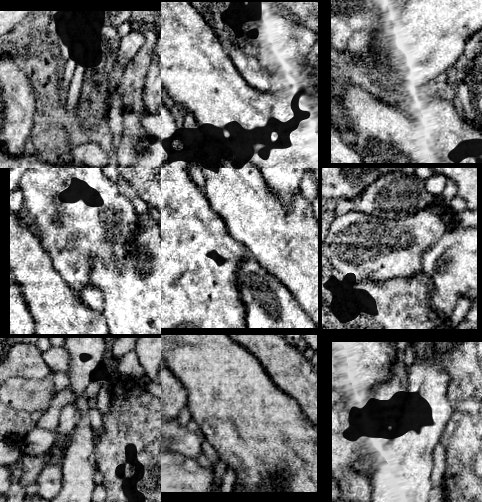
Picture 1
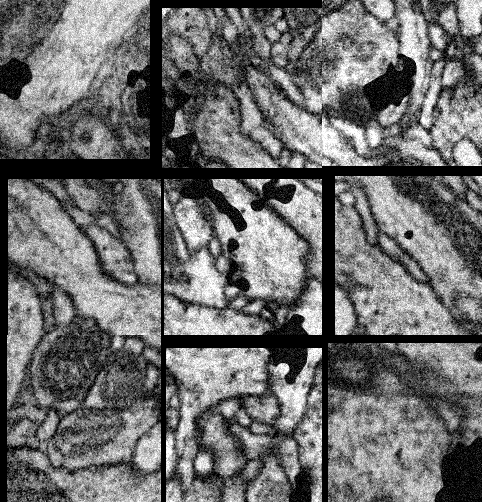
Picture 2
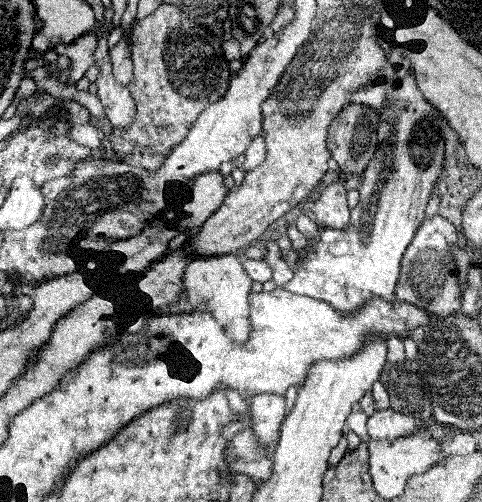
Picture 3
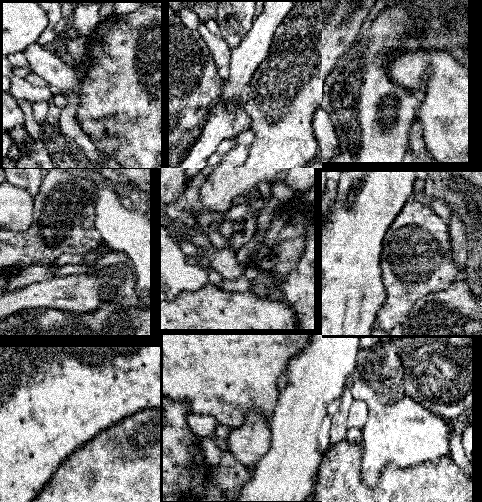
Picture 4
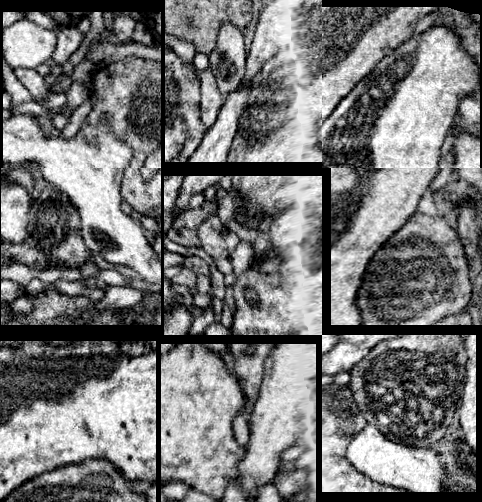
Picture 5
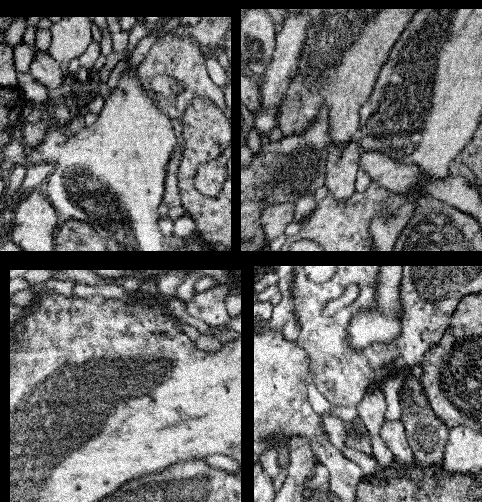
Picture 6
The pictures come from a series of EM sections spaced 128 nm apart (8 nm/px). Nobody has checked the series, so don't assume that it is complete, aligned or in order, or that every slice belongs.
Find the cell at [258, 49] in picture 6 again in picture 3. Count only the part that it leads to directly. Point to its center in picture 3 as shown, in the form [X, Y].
[255, 5]

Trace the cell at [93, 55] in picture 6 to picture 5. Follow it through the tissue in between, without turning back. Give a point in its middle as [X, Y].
[69, 37]

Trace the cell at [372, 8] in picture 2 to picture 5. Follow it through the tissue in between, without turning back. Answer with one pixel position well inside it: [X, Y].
[124, 25]

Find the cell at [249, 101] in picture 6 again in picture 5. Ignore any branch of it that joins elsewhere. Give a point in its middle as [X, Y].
[212, 103]

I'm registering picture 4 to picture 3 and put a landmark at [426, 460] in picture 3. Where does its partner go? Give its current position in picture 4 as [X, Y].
[405, 449]

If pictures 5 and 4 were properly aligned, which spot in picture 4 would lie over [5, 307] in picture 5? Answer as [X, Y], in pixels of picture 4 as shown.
[19, 278]

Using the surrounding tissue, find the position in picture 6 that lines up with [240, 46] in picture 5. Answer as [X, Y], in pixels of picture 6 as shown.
[261, 19]

